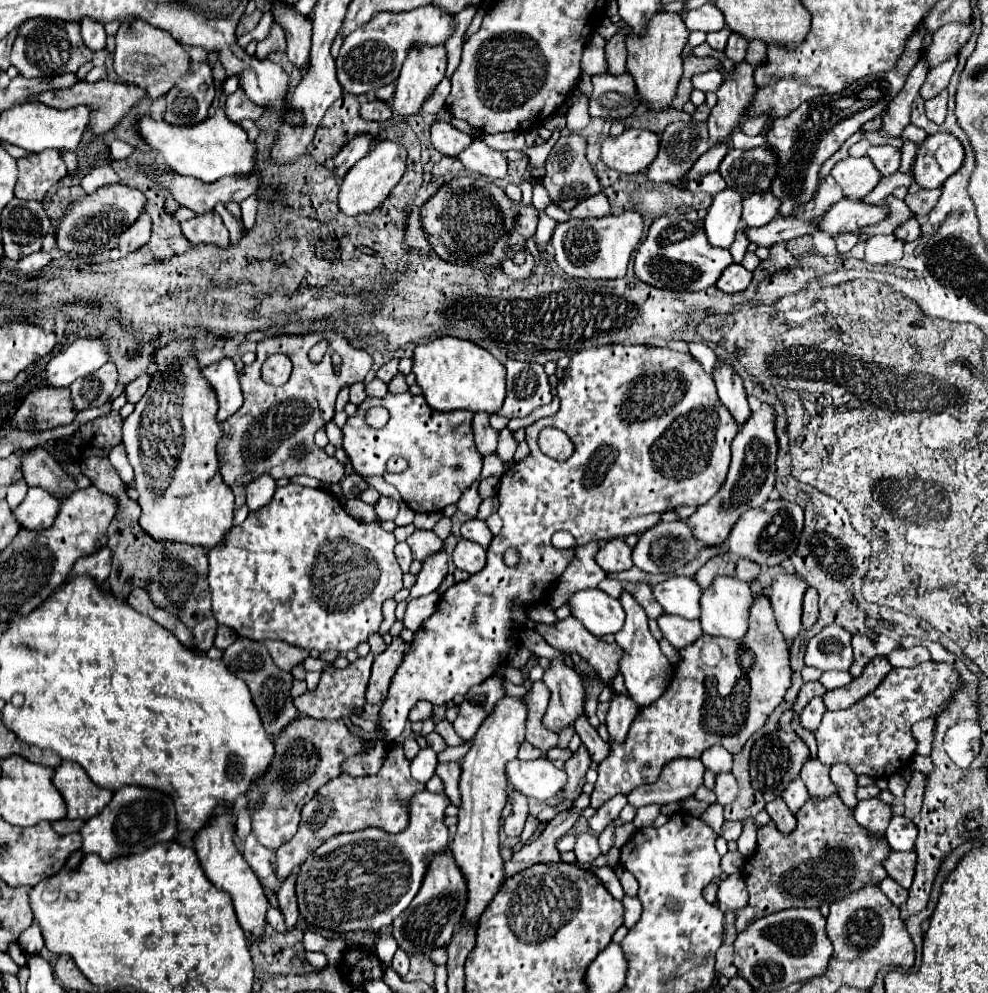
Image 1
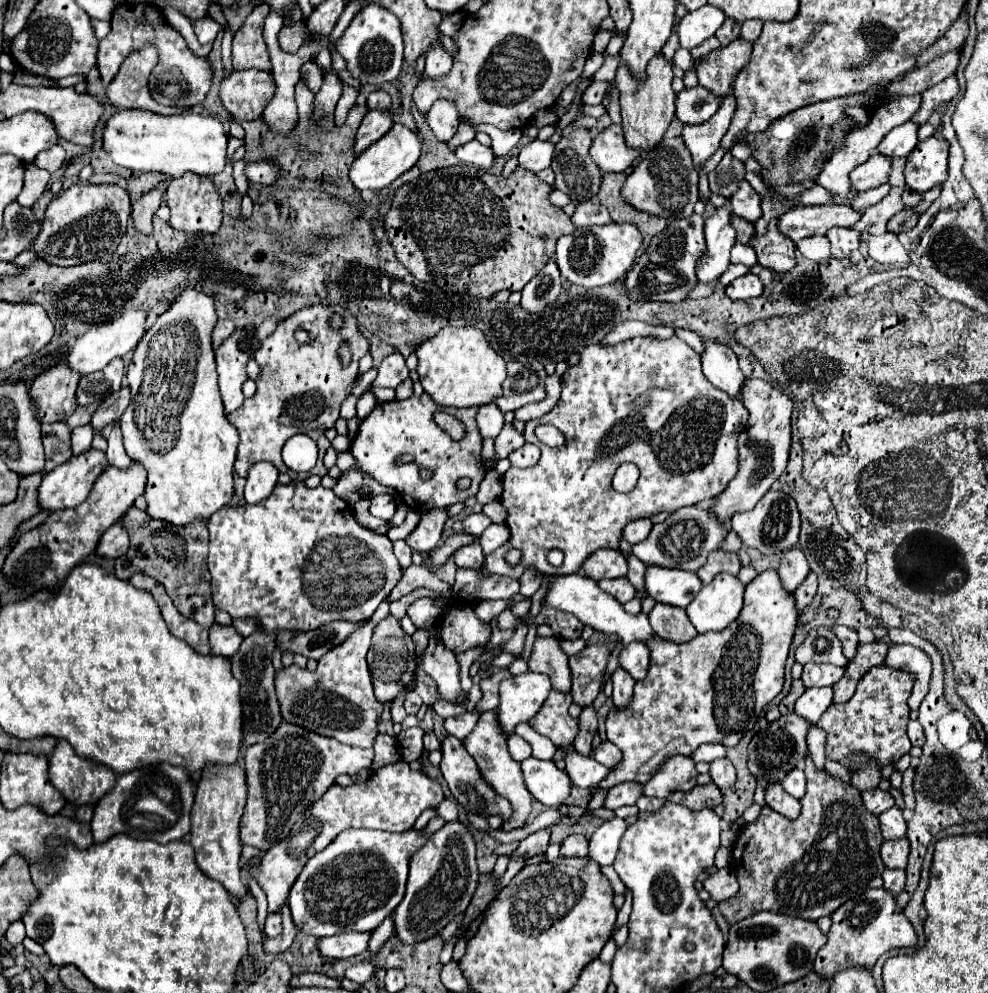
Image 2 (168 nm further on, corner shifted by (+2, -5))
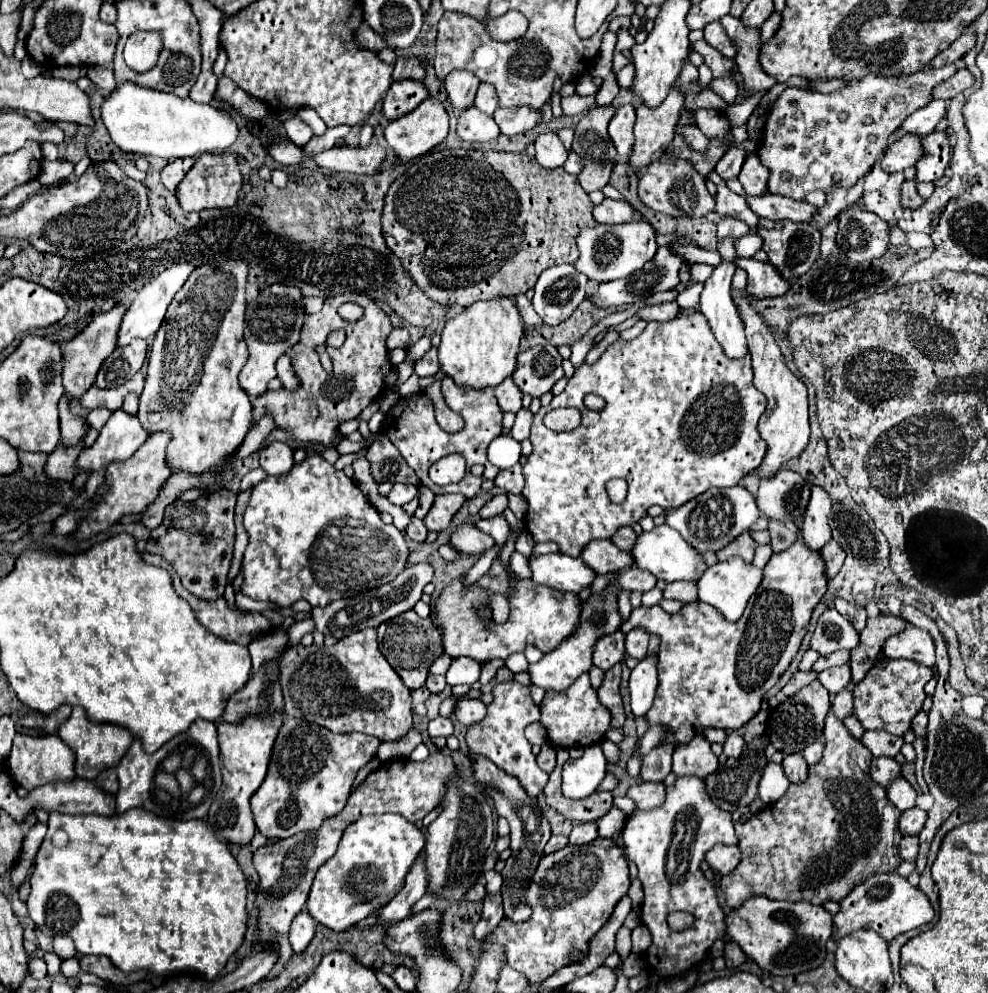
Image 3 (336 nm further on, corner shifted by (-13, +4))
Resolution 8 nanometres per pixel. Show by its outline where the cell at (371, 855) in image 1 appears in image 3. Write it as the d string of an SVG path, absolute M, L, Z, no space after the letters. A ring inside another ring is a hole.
M383 813L359 817L345 829L337 853L315 875L307 899L309 915L333 931L345 931L375 915L379 907L401 891L423 845L423 833L399 815Z

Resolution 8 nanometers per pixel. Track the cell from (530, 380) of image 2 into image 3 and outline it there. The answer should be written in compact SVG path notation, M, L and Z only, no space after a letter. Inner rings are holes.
M537 345L517 357L517 371L513 375L521 393L541 397L551 391L555 381L563 377L561 355L553 345Z

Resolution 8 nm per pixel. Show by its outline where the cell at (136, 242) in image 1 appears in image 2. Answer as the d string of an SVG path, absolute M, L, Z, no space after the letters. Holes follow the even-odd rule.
M168 180L160 182L156 188L142 194L142 198L134 204L134 224L136 224L138 232L144 232L144 234L152 232L152 216L158 210L158 206L162 204L166 186L168 186Z

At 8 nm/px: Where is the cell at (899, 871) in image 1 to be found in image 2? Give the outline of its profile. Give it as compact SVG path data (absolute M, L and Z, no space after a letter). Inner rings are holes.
M904 836L904 840L884 840L884 846L880 848L880 856L886 864L886 868L906 868L910 854L910 842Z

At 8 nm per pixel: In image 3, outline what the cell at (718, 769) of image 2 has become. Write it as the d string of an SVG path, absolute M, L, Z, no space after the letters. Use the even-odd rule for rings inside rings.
M731 731L731 733L729 733L729 737L727 737L727 741L723 743L723 753L725 753L727 757L739 759L739 757L741 757L741 753L743 753L743 749L745 749L743 737L741 737L737 731Z

